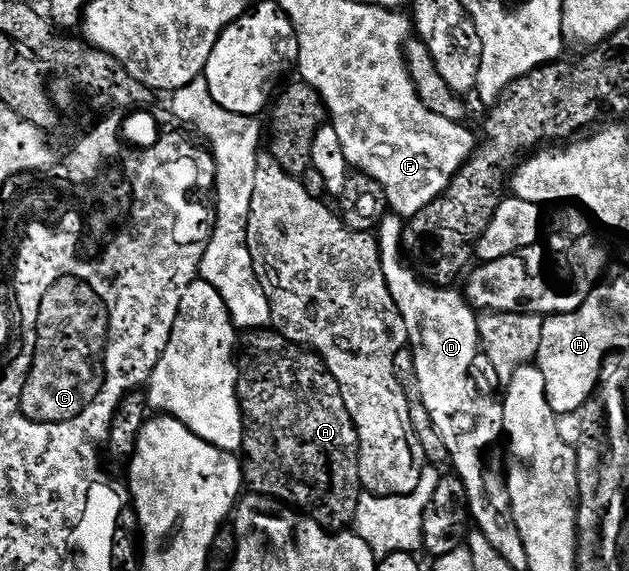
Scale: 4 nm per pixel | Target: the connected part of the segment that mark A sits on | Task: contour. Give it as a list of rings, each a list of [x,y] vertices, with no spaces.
[[[265,328],[243,335],[238,346],[238,396],[240,410],[244,413],[244,449],[242,451],[242,465],[244,467],[244,481],[247,489],[253,494],[260,494],[263,498],[271,498],[289,508],[295,508],[305,515],[314,516],[316,523],[329,532],[344,532],[355,523],[358,512],[358,500],[362,493],[360,484],[360,441],[356,425],[352,423],[350,412],[346,412],[346,400],[342,400],[342,392],[338,380],[334,380],[332,373],[326,368],[323,358],[311,348],[299,346],[276,333],[275,329]]]

